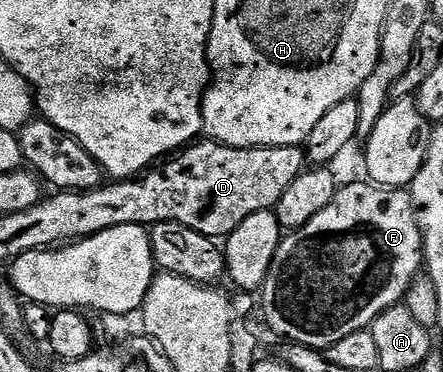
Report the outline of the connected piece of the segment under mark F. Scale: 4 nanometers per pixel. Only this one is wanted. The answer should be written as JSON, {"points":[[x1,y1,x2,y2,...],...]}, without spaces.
{"points":[[364,182,344,186,320,215,283,236,260,290,260,313,262,309,271,331,287,342,324,351,332,343,340,343,340,339,352,335,352,331,369,329,385,309,399,304,423,265,418,213,407,190]]}

